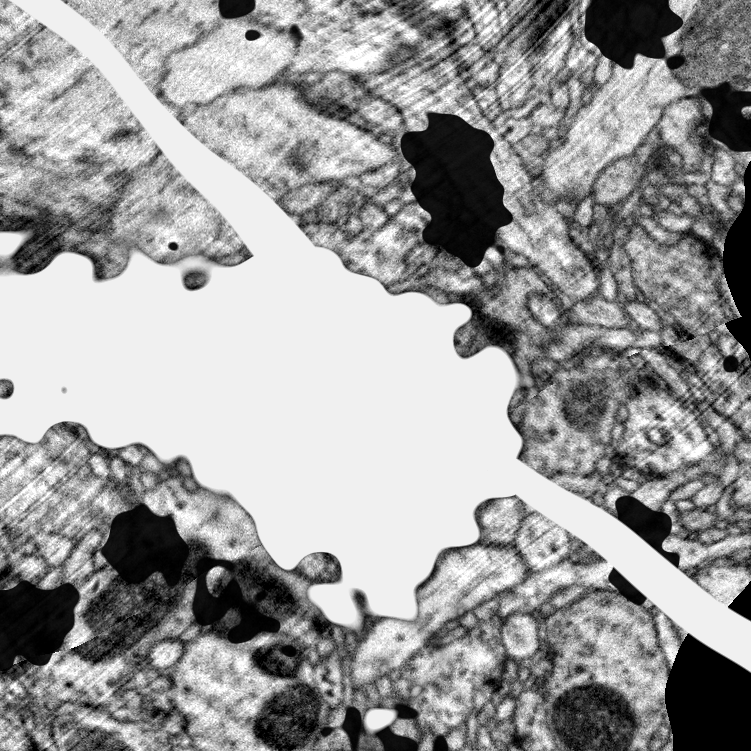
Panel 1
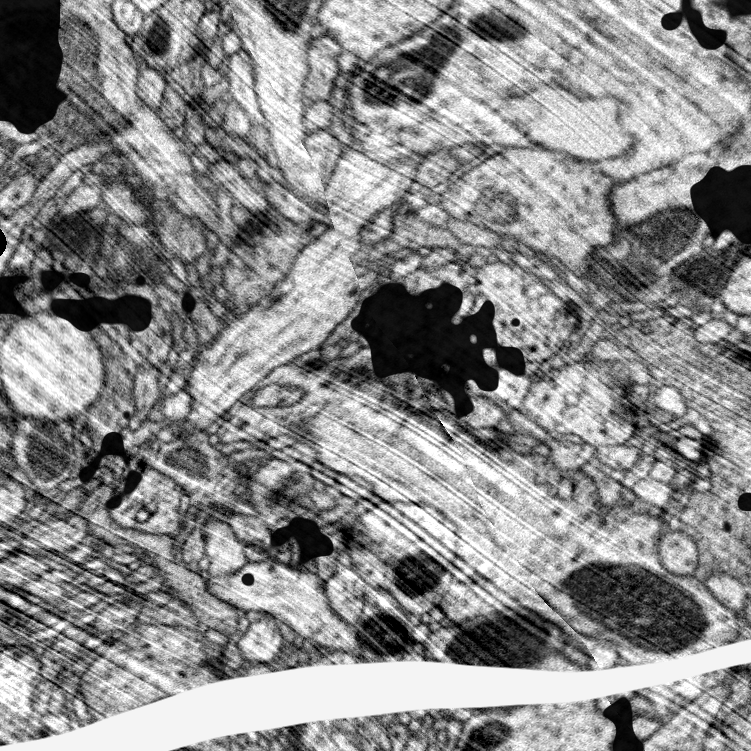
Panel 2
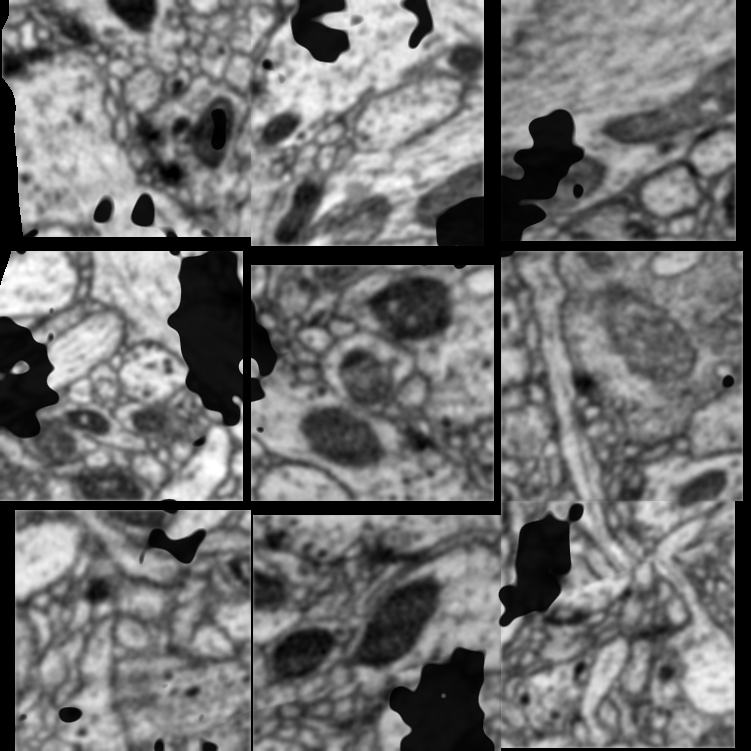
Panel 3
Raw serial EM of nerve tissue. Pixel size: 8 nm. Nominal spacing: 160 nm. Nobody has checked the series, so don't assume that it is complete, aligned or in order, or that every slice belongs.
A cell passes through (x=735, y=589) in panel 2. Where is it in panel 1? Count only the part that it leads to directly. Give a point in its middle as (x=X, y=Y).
(x=79, y=565)

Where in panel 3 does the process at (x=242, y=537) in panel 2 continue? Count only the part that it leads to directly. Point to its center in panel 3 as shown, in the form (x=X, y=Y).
(x=105, y=378)

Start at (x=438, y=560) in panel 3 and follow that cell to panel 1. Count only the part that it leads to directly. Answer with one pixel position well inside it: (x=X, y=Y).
(x=252, y=703)

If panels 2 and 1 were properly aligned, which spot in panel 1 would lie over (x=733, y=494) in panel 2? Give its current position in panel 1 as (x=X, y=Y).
(x=64, y=479)

